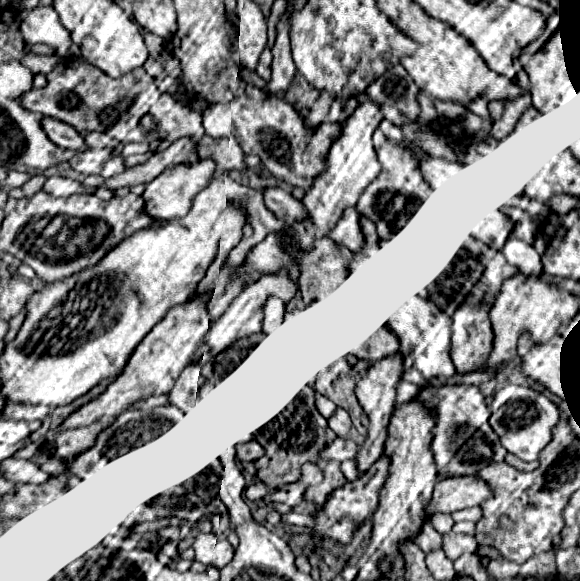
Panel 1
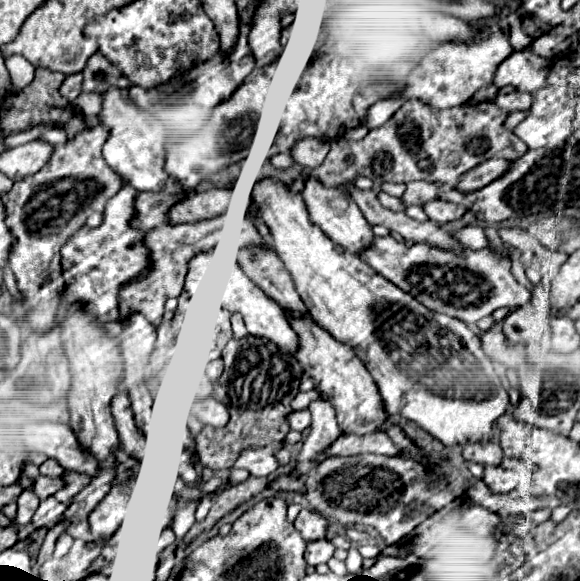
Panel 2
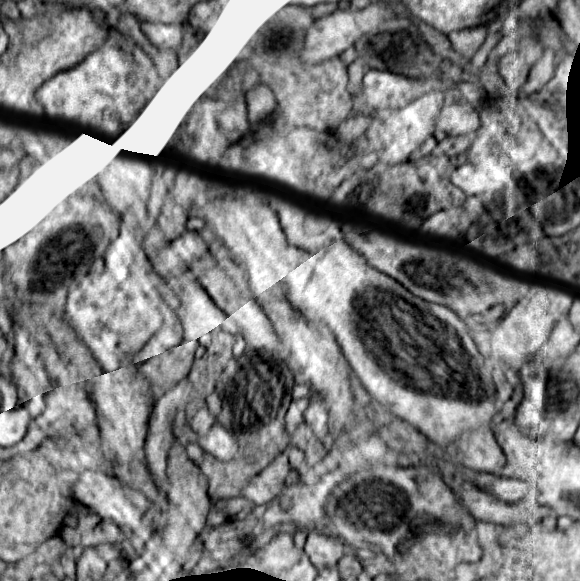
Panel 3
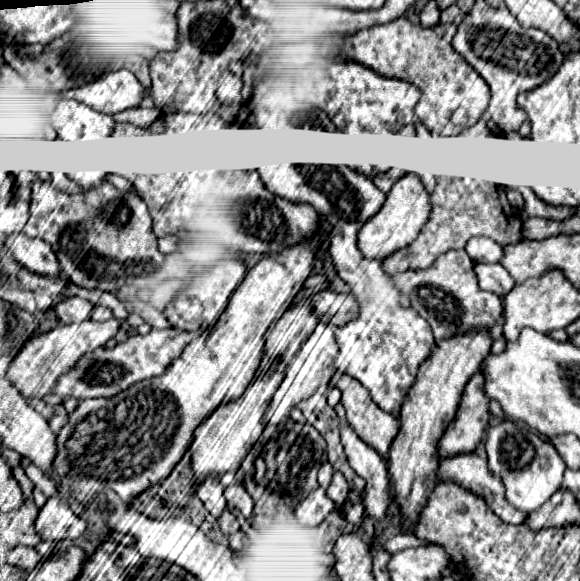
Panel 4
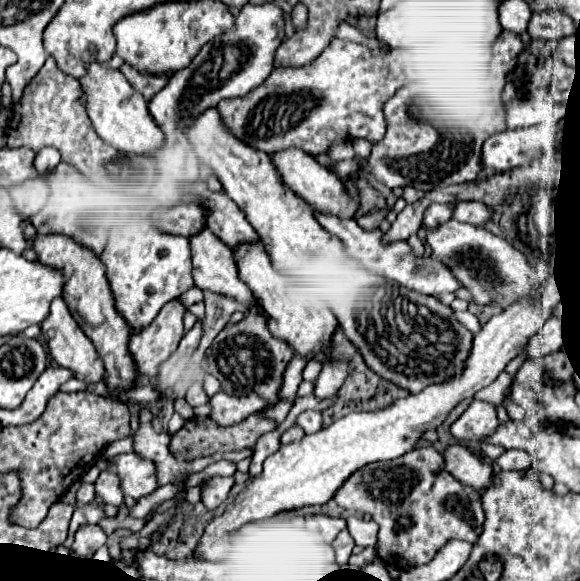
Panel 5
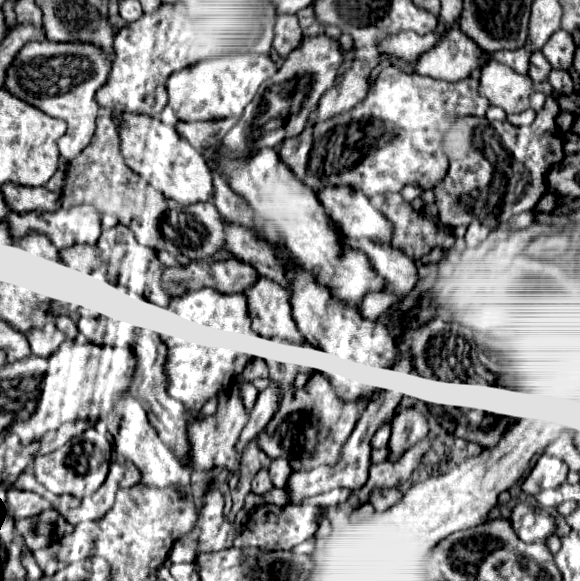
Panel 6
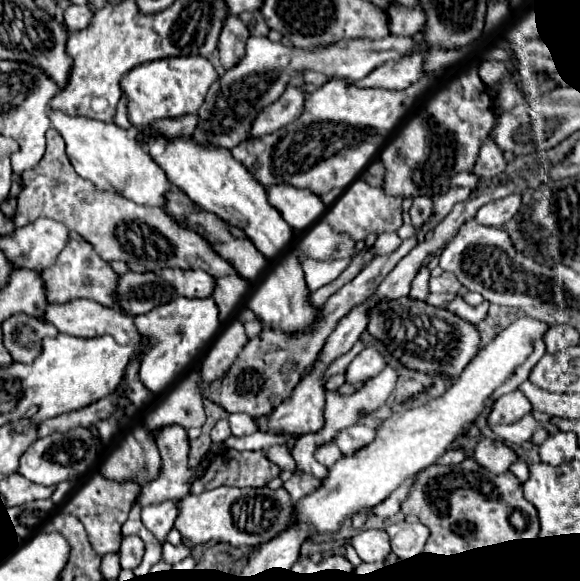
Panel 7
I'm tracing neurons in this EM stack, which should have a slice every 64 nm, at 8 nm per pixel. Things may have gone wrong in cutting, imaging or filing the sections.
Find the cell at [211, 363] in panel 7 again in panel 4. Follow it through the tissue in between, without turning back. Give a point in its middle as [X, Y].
[367, 464]

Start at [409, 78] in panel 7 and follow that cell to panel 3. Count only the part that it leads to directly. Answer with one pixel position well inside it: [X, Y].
[381, 91]

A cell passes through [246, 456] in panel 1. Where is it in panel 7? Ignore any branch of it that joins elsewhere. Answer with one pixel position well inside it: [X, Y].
[350, 441]

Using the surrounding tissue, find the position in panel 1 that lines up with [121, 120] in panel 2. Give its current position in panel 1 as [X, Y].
[369, 131]

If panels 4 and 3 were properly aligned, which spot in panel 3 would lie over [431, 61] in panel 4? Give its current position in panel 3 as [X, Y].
[29, 56]

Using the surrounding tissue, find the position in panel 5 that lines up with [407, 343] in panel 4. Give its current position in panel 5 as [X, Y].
[124, 262]

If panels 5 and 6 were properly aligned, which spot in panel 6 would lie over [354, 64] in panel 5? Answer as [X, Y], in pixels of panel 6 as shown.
[406, 96]

